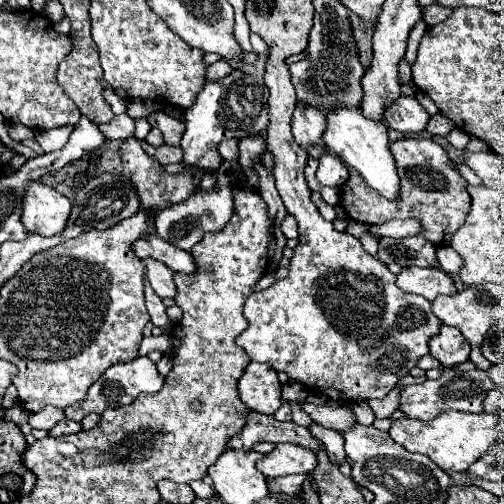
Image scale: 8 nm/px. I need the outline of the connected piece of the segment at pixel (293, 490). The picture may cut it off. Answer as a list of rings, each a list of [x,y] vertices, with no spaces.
[[[296,474],[296,476],[284,476],[284,478],[268,478],[270,492],[284,492],[284,494],[298,494],[308,480],[308,474]]]

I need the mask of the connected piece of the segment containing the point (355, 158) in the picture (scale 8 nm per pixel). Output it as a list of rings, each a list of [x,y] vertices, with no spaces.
[[[336,108],[326,114],[328,126],[322,134],[324,144],[330,152],[336,152],[348,166],[358,170],[366,184],[380,192],[388,200],[398,198],[398,172],[394,168],[394,158],[390,156],[390,140],[388,140],[388,128],[378,122],[364,118],[362,108]]]

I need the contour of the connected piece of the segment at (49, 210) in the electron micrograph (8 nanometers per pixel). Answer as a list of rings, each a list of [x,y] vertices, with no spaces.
[[[30,182],[22,196],[22,224],[30,232],[42,236],[54,236],[62,232],[70,216],[72,202],[56,188],[42,182]]]

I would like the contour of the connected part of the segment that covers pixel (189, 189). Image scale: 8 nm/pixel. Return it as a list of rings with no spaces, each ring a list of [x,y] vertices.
[[[126,138],[122,142],[122,146],[120,146],[120,160],[122,160],[124,172],[130,174],[130,178],[136,182],[138,196],[140,196],[140,202],[142,202],[144,210],[160,212],[160,210],[168,208],[170,204],[178,204],[178,202],[186,200],[186,196],[190,196],[190,194],[196,192],[190,174],[168,174],[162,168],[162,164],[158,164],[154,158],[150,158],[142,150],[142,146],[140,146],[140,142],[136,138]]]

